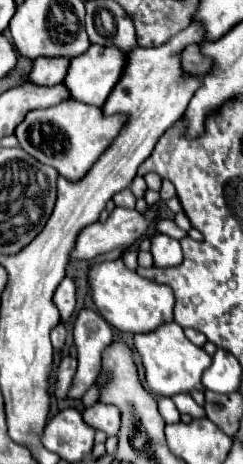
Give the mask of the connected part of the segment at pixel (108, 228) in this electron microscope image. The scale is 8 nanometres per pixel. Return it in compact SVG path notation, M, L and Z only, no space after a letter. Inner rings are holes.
M158 204L148 206L146 212L116 206L106 222L94 222L80 232L76 248L72 250L72 260L92 260L94 256L116 248L130 248L156 216Z

